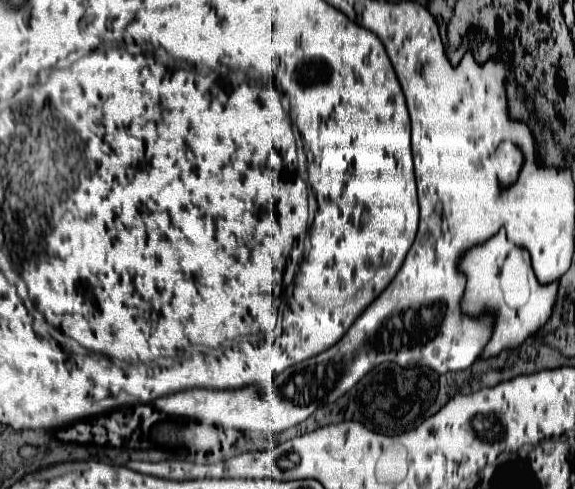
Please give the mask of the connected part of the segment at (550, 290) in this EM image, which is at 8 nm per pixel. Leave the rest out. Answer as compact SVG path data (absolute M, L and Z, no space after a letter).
M503 228L491 240L469 248L459 260L459 270L467 276L463 312L467 312L467 316L479 316L479 312L491 312L491 316L495 316L495 332L491 344L483 350L481 360L489 360L501 350L515 349L529 336L537 334L551 316L557 298L559 281L548 285L539 284L531 266L529 252L525 248L513 246L505 235Z

